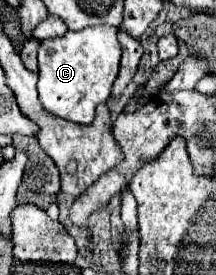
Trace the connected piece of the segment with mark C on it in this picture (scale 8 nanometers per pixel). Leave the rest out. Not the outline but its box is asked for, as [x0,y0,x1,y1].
[39,26,121,124]

